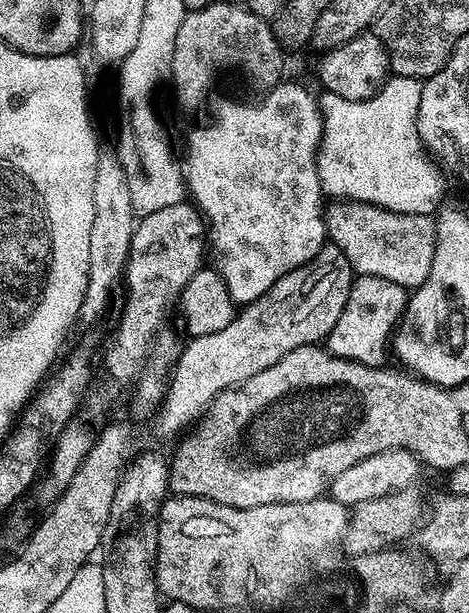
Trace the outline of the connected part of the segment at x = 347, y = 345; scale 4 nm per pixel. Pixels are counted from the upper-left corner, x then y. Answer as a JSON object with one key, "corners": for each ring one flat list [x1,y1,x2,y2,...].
{"corners":[[356,276,351,282,349,299,341,311,341,319,333,331,325,338,325,348,338,357,357,361,362,365,382,366,389,353,389,342,403,319,409,300,408,290,380,277]]}

